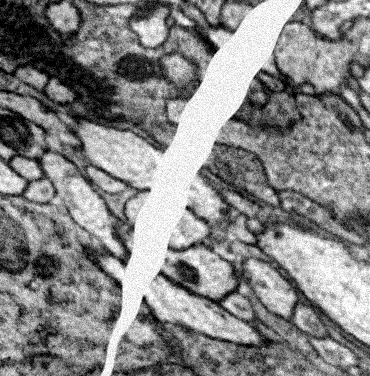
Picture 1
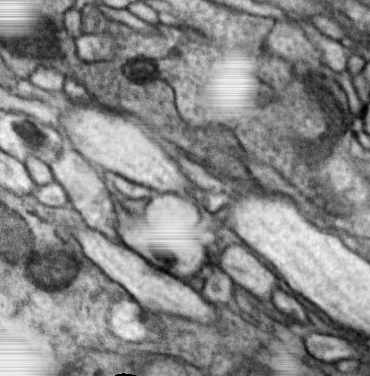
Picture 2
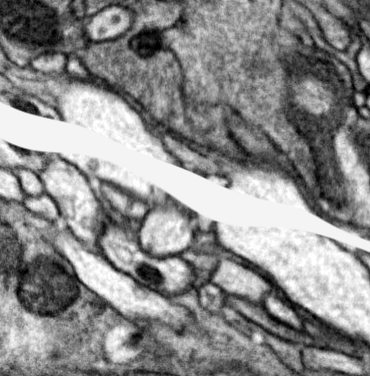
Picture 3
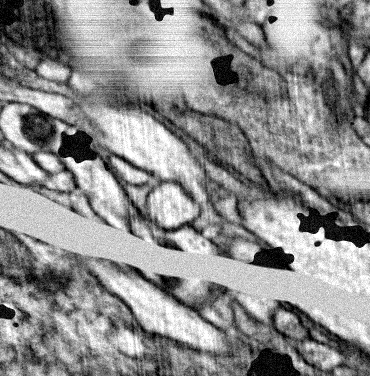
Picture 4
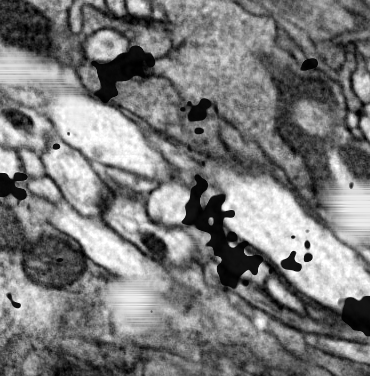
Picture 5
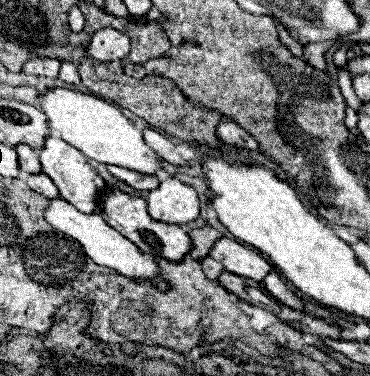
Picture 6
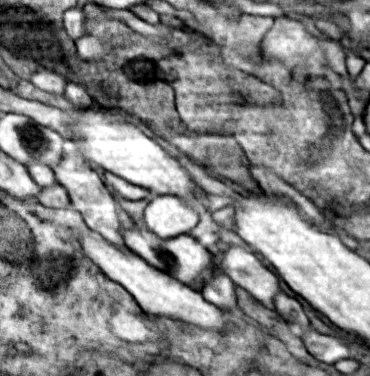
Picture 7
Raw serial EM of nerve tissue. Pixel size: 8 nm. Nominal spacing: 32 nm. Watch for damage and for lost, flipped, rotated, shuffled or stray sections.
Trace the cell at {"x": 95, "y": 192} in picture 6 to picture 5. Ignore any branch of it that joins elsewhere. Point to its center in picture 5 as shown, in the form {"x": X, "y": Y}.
{"x": 80, "y": 186}

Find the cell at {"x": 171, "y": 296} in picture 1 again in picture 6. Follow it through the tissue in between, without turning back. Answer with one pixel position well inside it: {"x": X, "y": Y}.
{"x": 103, "y": 244}

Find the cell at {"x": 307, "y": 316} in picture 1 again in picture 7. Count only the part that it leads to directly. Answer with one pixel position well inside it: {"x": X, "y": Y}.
{"x": 288, "y": 307}

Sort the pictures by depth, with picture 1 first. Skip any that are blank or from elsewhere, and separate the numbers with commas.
1, 4, 7, 2, 3, 5, 6

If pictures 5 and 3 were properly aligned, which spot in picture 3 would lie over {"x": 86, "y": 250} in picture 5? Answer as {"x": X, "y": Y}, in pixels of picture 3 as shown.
{"x": 79, "y": 274}

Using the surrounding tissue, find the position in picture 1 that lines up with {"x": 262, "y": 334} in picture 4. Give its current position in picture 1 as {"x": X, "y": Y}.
{"x": 280, "y": 325}

